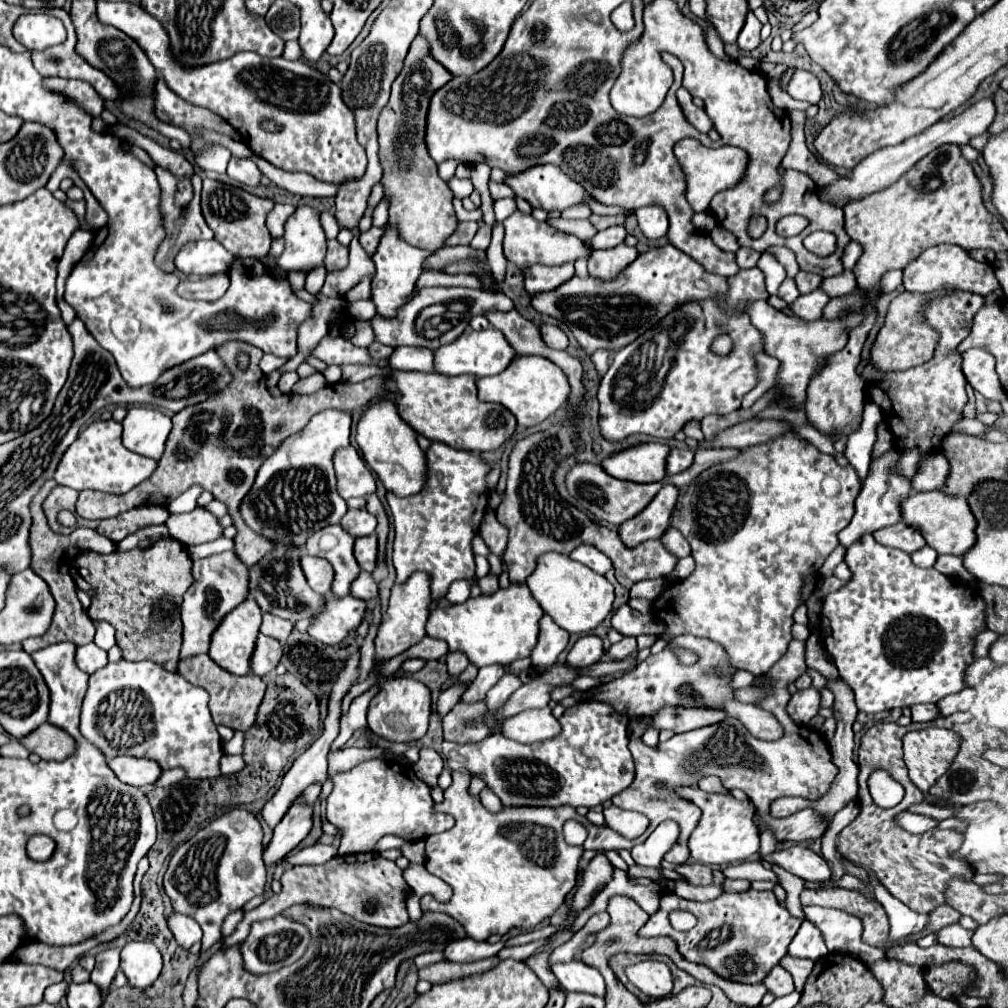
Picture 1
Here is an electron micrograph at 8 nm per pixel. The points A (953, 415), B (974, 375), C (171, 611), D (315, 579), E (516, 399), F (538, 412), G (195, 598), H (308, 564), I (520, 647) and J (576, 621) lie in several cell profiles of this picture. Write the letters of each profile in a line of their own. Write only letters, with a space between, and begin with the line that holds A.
A
B
C
D H
E F
G
I
J

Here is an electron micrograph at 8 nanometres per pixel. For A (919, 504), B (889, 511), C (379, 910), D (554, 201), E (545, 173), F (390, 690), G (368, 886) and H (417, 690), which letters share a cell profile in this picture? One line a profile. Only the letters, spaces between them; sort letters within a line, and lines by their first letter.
A
B
C G
D E
F H

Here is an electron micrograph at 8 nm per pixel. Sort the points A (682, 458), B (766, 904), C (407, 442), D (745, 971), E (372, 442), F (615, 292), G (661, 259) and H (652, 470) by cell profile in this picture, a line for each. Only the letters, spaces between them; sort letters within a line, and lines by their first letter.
A
B D
C E
F G
H

